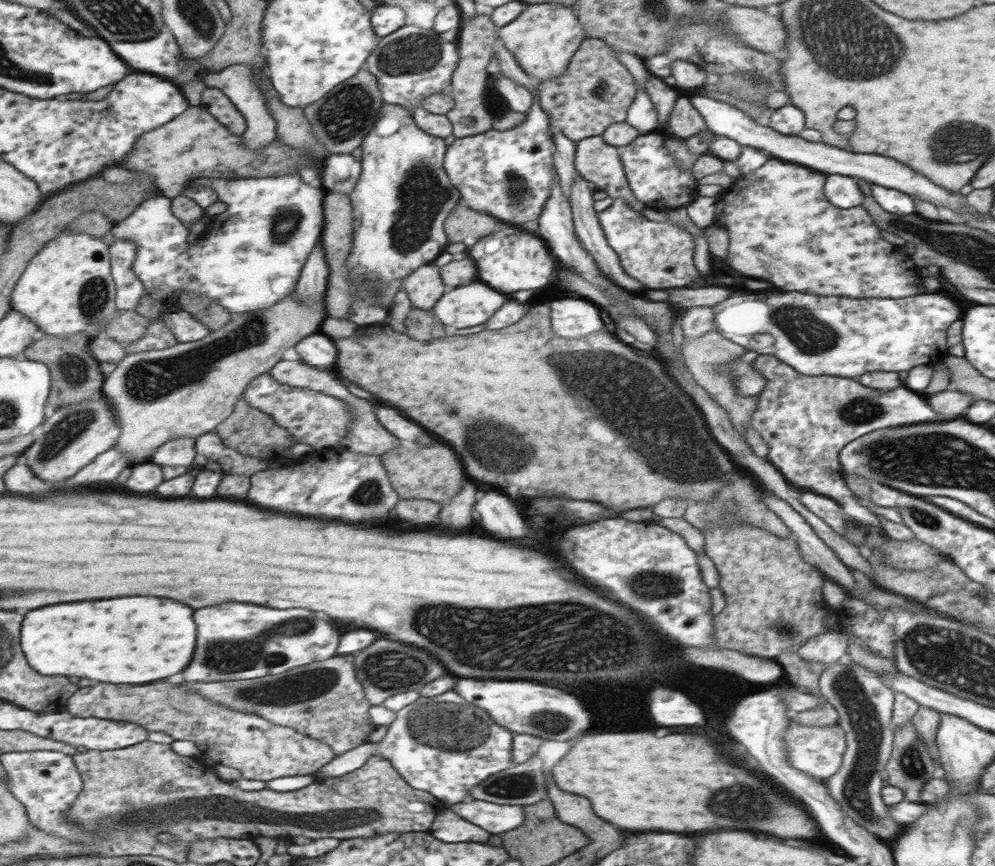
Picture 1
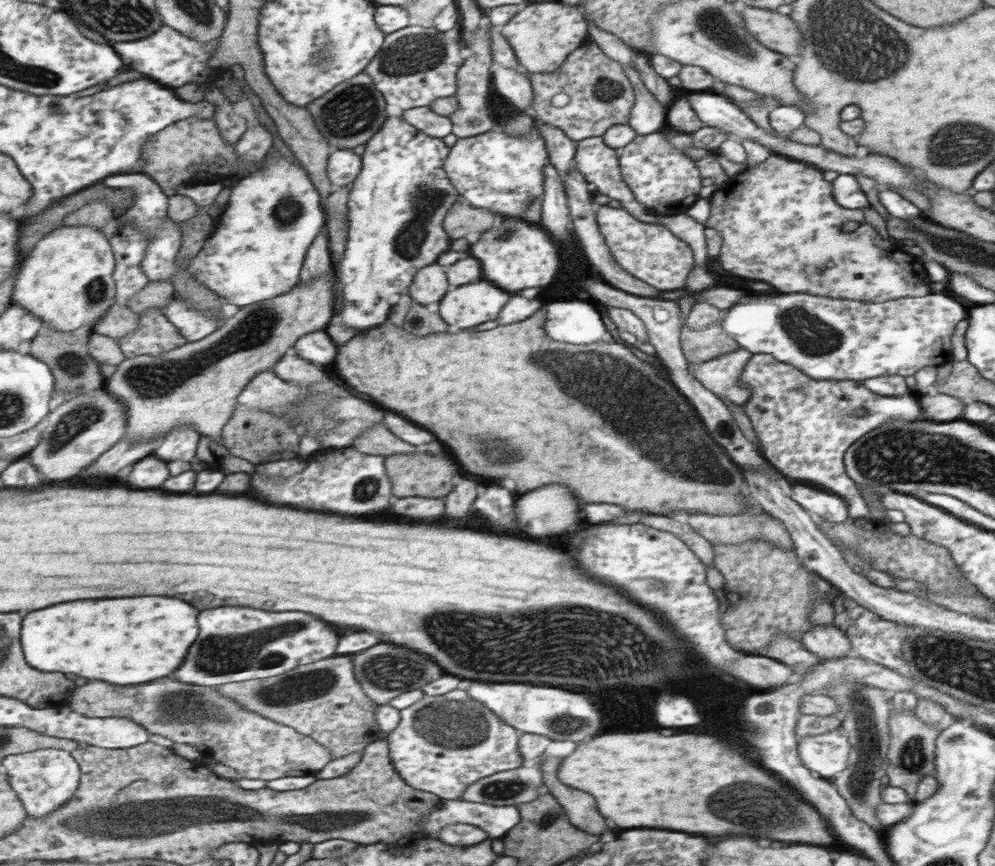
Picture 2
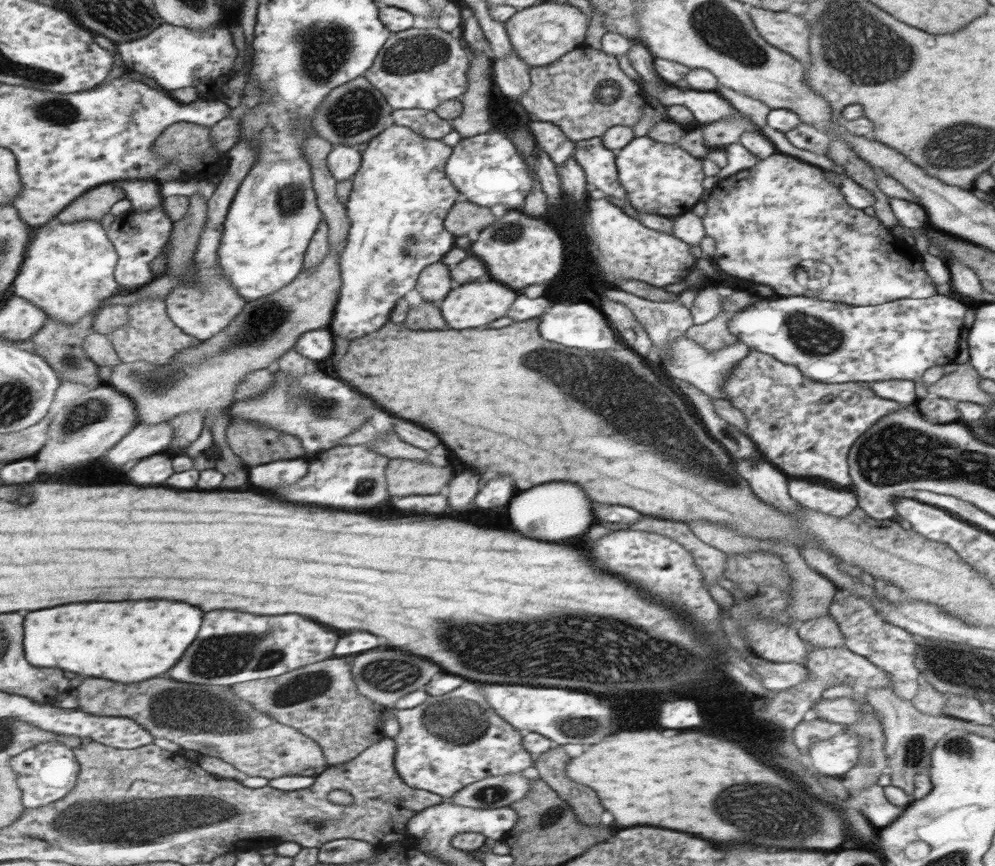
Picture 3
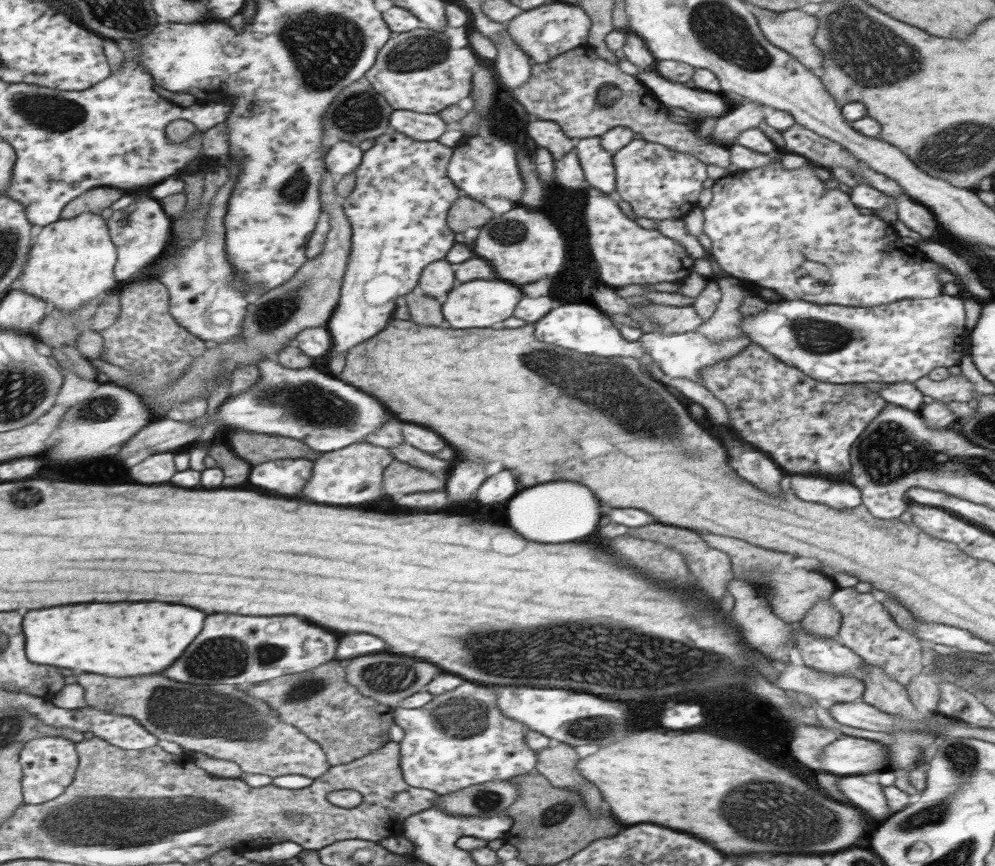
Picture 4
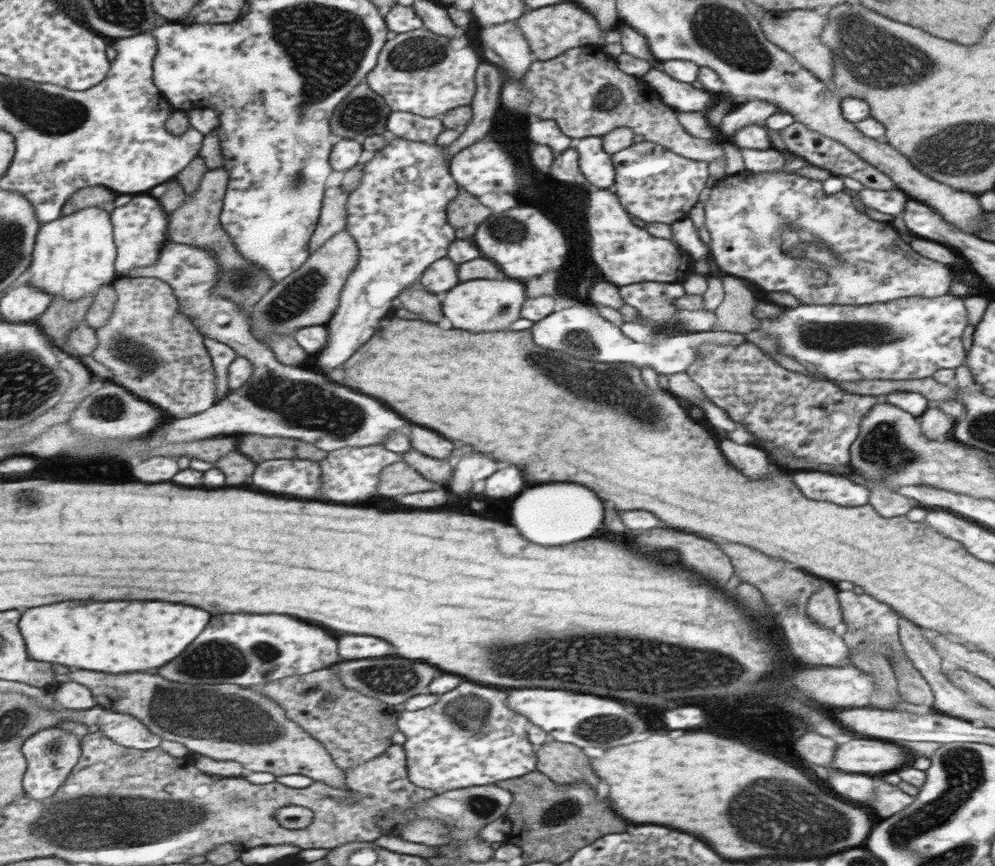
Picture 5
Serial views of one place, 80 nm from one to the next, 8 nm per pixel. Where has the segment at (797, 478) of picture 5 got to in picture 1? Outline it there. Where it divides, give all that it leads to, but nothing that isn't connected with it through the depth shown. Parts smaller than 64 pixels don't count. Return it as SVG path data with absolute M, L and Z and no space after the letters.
M799 489L799 503L819 517L834 533L844 536L841 508L830 498Z

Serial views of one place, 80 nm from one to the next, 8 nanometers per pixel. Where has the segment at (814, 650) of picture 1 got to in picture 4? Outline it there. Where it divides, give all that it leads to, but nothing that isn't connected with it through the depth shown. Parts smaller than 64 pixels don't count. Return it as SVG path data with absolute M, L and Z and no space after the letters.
M829 599L818 600L799 621L802 631L825 637L835 638L840 629L840 614Z

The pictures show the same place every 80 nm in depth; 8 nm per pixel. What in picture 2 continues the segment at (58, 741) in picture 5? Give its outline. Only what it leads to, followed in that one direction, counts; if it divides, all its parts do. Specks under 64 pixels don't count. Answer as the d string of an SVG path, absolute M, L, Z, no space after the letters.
M44 748L36 751L6 756L2 764L18 792L24 807L32 817L41 819L57 811L77 794L82 780L82 768L72 752L60 748Z

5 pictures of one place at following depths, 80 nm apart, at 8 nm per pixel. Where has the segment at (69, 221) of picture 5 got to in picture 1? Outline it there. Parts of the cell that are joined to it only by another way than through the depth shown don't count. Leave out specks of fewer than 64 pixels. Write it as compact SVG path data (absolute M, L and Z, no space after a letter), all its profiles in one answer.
M67 230L61 236L47 242L30 260L15 287L12 304L13 309L22 312L39 325L41 334L53 335L61 339L81 334L94 339L103 335L104 326L112 322L112 318L119 310L116 304L117 294L110 246L107 246L101 237L91 236L91 234L73 234Z

